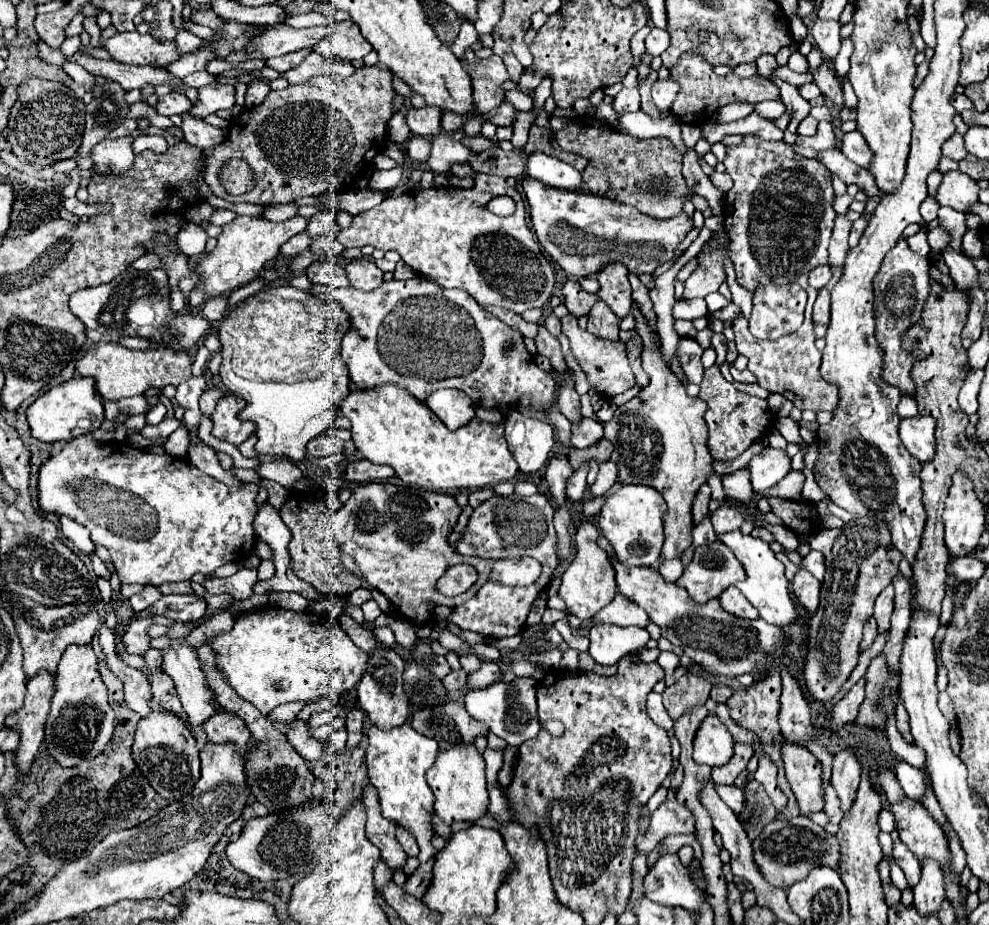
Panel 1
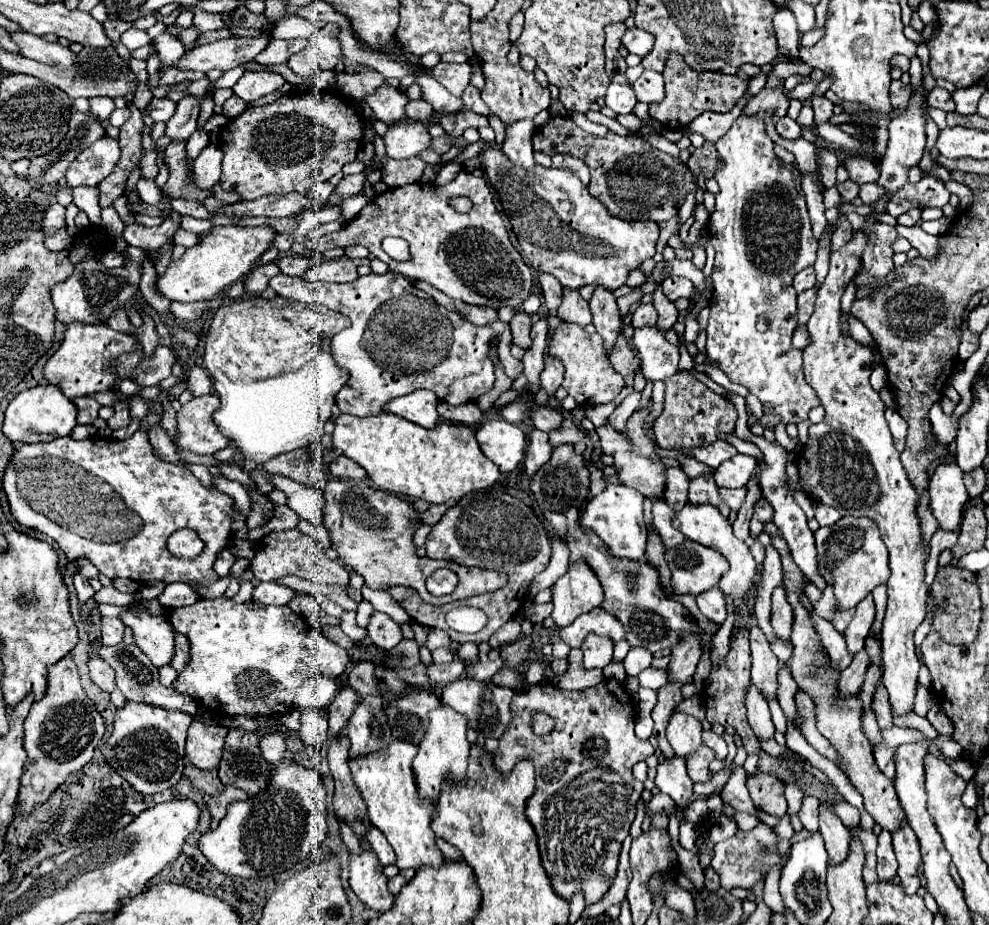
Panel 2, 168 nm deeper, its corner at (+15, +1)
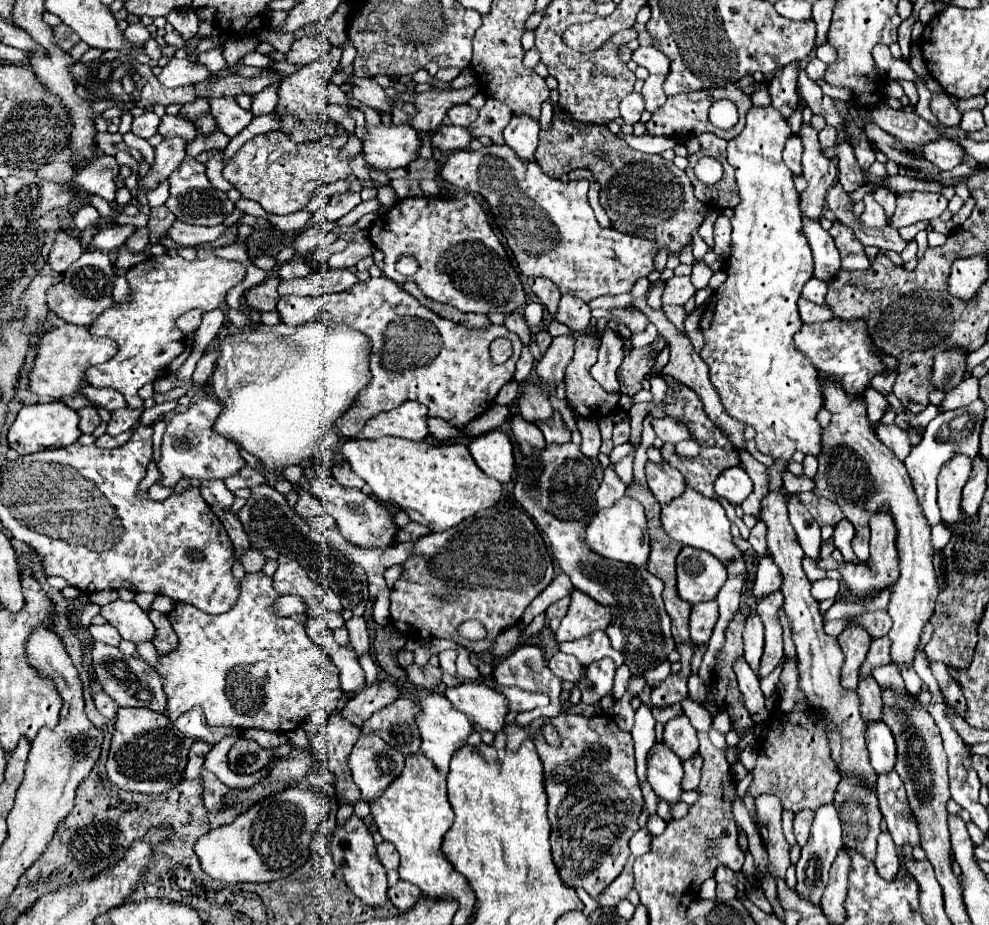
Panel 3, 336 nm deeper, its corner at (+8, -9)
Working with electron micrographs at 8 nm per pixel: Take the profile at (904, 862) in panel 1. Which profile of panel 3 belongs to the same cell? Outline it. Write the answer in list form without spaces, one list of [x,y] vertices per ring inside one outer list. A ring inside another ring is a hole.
[[[883,831],[877,839],[877,855],[875,855],[873,863],[877,867],[877,873],[885,881],[891,881],[897,877],[901,863],[899,863],[897,851],[895,851],[895,843],[891,843],[891,835],[887,835],[887,831]]]

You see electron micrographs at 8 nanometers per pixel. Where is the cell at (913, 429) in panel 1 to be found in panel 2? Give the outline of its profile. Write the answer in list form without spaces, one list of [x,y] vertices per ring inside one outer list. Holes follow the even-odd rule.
[[[888,407],[886,409],[886,421],[888,421],[888,427],[890,427],[890,431],[892,431],[892,437],[894,437],[894,447],[898,449],[898,451],[902,451],[904,449],[904,445],[906,445],[906,431],[908,431],[908,423],[892,409],[892,407]]]

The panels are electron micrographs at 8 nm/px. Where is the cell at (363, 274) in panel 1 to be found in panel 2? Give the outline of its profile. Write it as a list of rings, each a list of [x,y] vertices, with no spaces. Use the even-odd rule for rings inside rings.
[[[348,257],[322,261],[306,273],[308,281],[332,281],[332,283],[352,283],[358,277],[360,275],[356,271],[356,263]]]

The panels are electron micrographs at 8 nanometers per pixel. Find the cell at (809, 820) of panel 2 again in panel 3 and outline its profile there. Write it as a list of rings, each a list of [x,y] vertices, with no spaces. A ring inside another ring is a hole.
[[[803,809],[799,813],[795,813],[795,819],[793,819],[793,833],[795,833],[795,839],[797,843],[803,847],[809,839],[809,827],[811,827],[811,819],[813,819],[813,811],[811,809]]]

